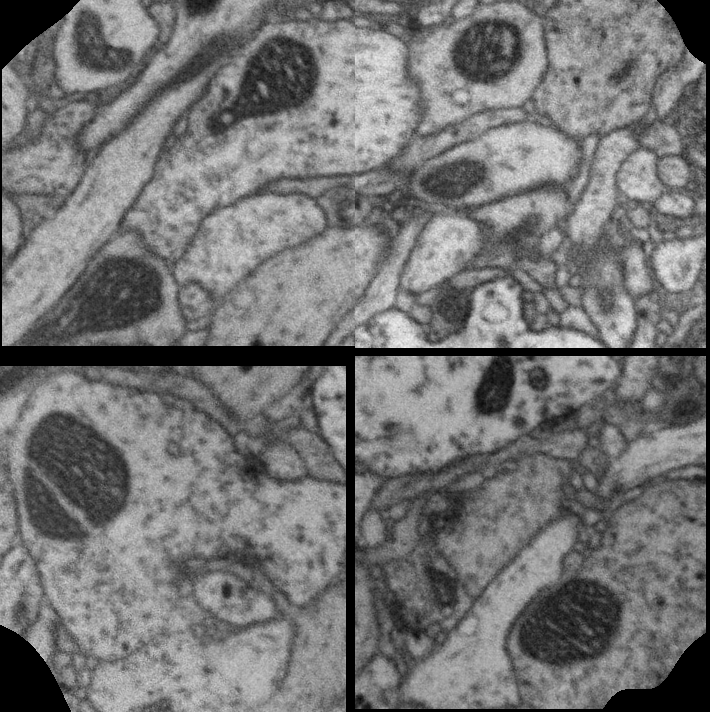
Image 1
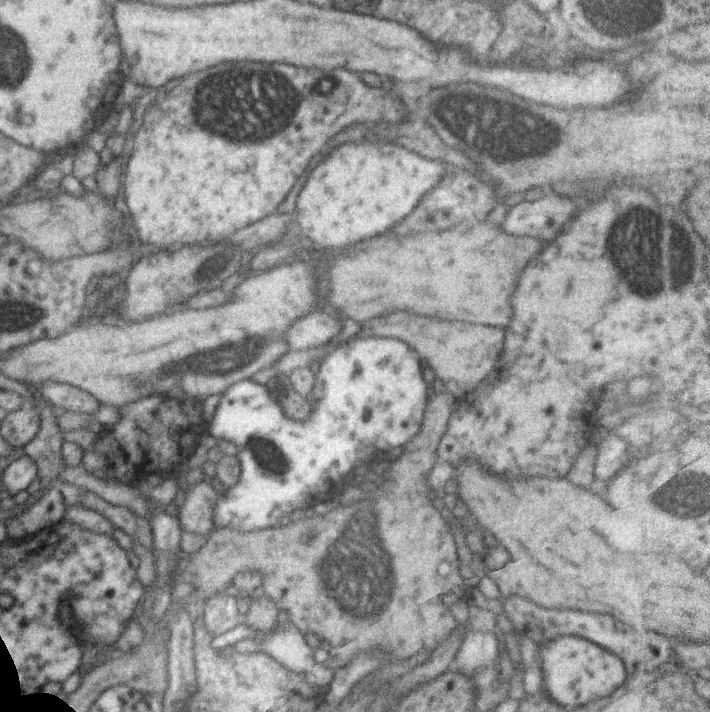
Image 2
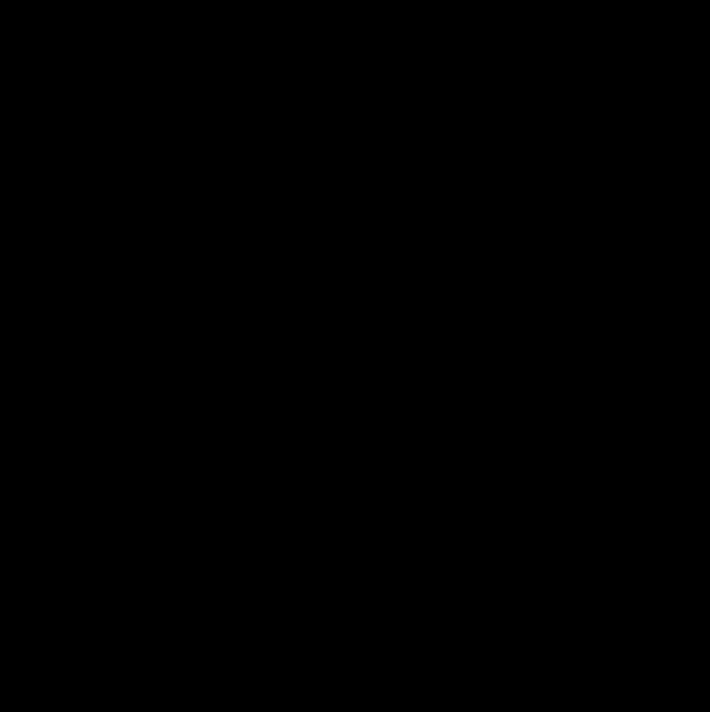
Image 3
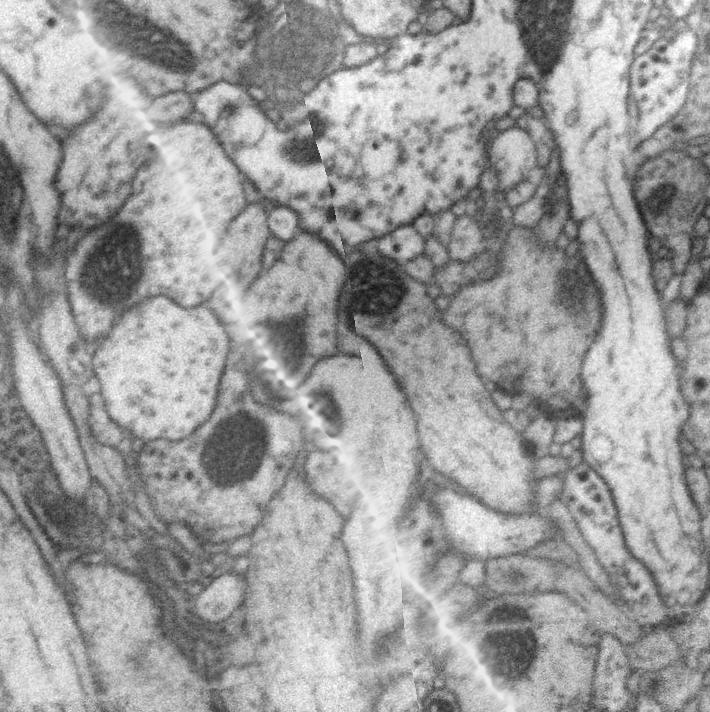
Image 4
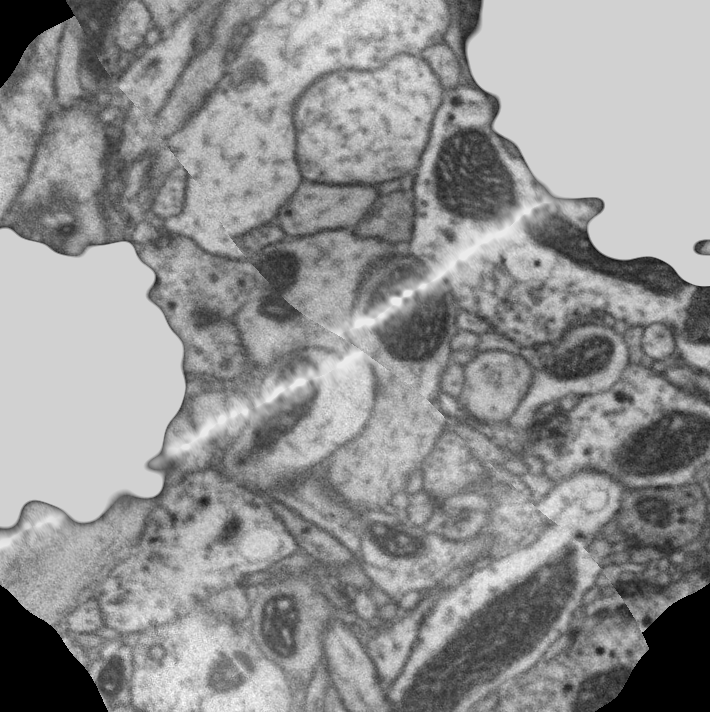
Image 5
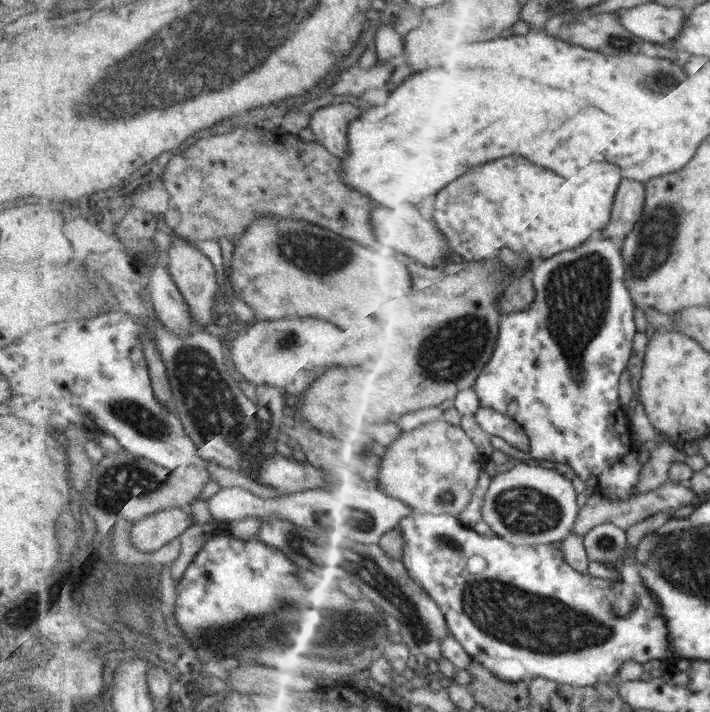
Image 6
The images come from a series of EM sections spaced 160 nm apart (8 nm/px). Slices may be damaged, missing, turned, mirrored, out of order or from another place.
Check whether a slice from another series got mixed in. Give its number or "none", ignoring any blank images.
none

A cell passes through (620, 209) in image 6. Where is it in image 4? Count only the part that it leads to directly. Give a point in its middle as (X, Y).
(173, 105)

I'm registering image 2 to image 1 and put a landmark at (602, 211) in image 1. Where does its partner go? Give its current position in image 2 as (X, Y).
(88, 416)

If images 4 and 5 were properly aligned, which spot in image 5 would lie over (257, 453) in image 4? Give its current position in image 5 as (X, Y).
(232, 335)

